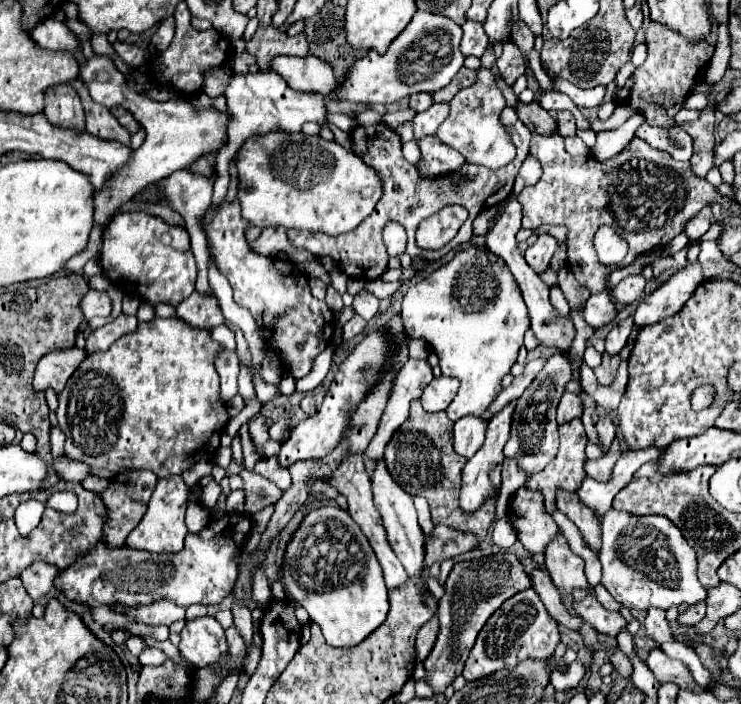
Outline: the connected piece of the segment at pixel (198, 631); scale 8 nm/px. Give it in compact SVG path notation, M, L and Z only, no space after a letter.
M210 616L186 620L186 626L180 632L180 636L182 636L182 642L178 646L180 654L196 668L212 666L224 656L228 648L224 628L216 618Z

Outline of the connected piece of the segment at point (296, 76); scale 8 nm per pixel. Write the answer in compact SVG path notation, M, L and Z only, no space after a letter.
M308 54L308 56L276 56L270 60L270 70L284 76L290 88L298 92L318 92L328 94L334 90L336 78L334 68L326 60Z

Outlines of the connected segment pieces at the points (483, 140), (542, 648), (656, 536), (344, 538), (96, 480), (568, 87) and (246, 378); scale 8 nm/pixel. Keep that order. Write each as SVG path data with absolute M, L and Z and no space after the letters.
M480 68L474 86L460 90L450 100L450 116L440 124L436 136L450 148L458 150L470 164L480 164L492 170L502 168L516 158L512 136L500 120L502 108L506 108L506 100L494 82L494 74L486 68Z
M526 588L514 594L510 600L506 600L506 604L502 604L502 608L498 608L498 612L490 616L486 628L482 628L474 648L470 650L462 674L468 682L472 682L502 668L512 670L526 658L534 660L550 658L558 644L560 644L558 622L548 616L540 596L532 588Z
M610 510L602 518L602 584L630 610L650 606L668 610L672 604L696 604L706 598L706 588L696 578L696 552L680 528L666 516L630 516Z
M320 506L310 510L304 516L300 528L292 534L288 546L298 546L298 544L302 546L310 528L326 518L336 520L336 528L328 530L324 538L320 538L314 544L314 550L318 554L312 556L312 564L286 562L286 552L284 552L278 576L286 586L290 598L300 602L308 612L310 620L322 628L322 634L330 646L352 648L360 644L364 638L368 638L386 620L388 590L382 578L382 568L366 536L358 528L358 524L348 516L348 512L336 506Z
M88 476L82 486L86 486L88 490L94 490L94 492L104 492L108 488L110 480L108 478L100 478L100 476Z
M554 78L554 86L558 92L568 94L576 106L584 106L584 108L600 106L604 102L604 96L606 96L606 88L602 88L602 86L592 88L592 90L582 90L582 88L578 88L566 80L558 80L558 78Z
M240 366L240 378L238 378L238 394L240 394L244 400L252 400L252 398L256 398L256 392L254 392L252 378L250 378L250 374L246 372L246 368L244 368L244 366Z

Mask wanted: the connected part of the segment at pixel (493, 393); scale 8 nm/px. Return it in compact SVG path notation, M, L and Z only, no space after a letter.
M474 248L456 254L452 262L410 286L402 302L406 334L426 338L440 356L442 374L460 380L460 390L446 408L450 420L474 412L484 414L490 408L502 390L502 378L518 358L524 332L530 328L528 310L514 276L508 270L504 274L470 274L474 254Z

